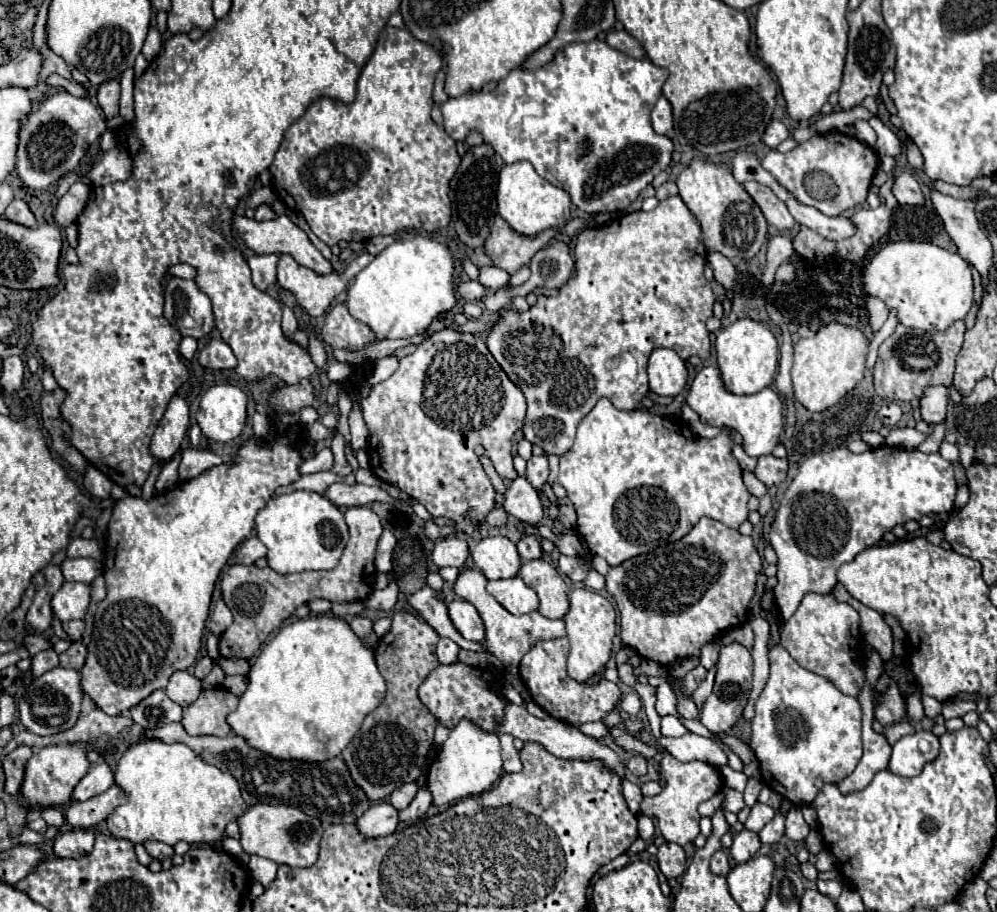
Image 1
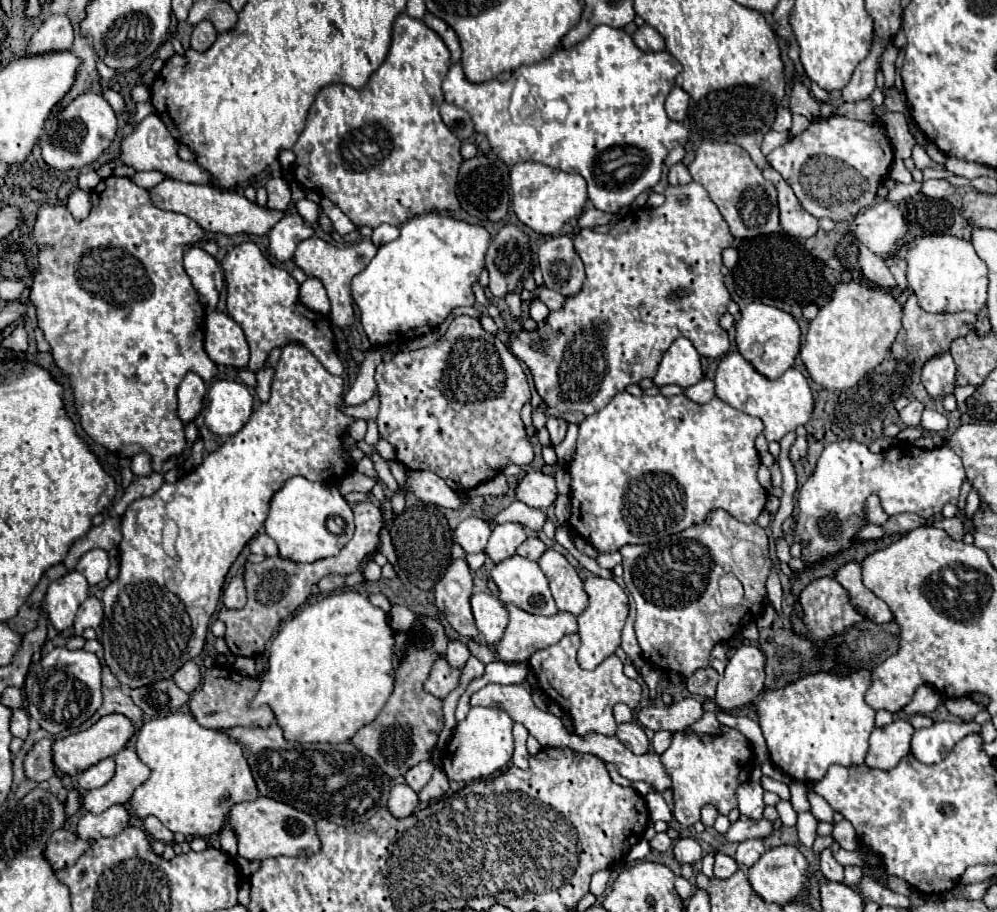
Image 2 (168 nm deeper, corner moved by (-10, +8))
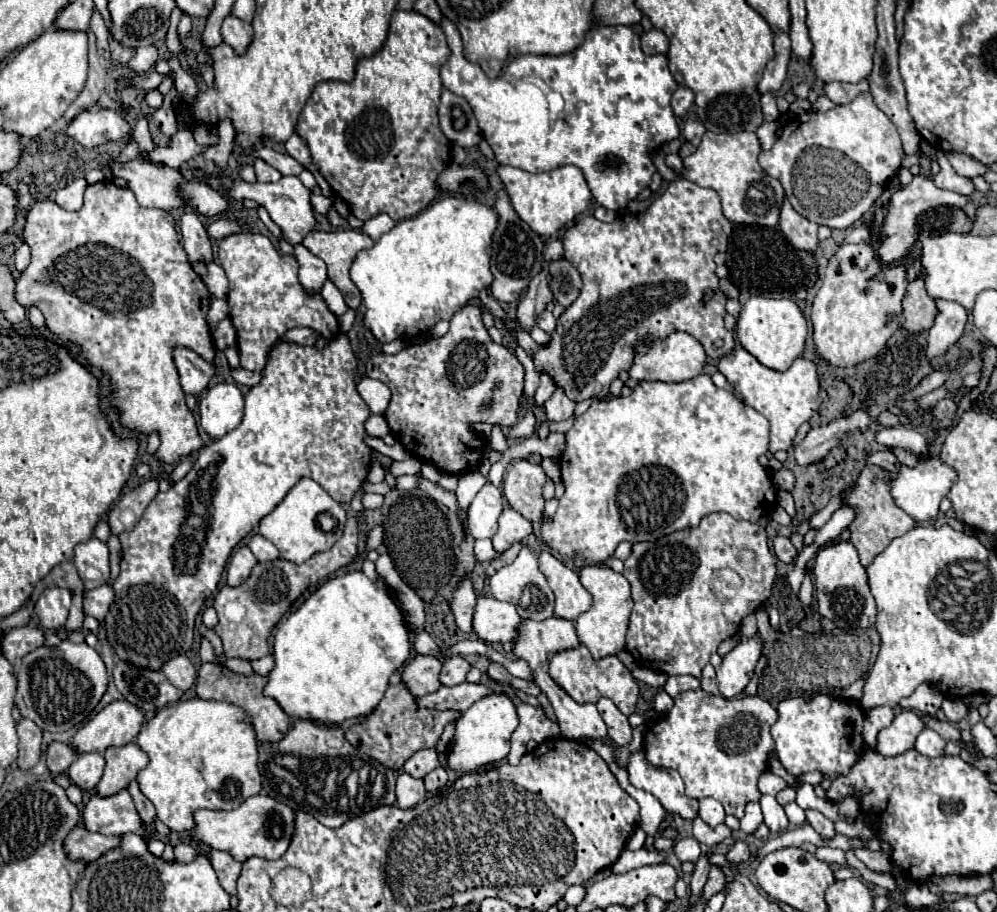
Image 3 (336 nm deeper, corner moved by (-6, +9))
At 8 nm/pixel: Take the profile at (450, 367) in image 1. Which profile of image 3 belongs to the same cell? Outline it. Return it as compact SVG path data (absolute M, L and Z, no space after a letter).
M465 306L451 318L449 332L441 338L413 344L395 356L377 354L367 362L367 376L381 380L391 390L391 402L383 412L391 434L419 460L443 470L441 474L461 476L477 470L483 460L487 438L475 430L475 424L487 422L491 426L511 428L519 416L519 402L523 396L525 368L513 352L493 342L481 322L479 306Z

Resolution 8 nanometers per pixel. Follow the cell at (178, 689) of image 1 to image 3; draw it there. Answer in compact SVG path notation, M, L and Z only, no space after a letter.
M177 656L173 660L169 660L165 666L163 666L163 674L167 676L167 680L181 688L181 690L189 690L193 684L195 684L195 678L197 678L197 670L195 666L189 662L187 656Z

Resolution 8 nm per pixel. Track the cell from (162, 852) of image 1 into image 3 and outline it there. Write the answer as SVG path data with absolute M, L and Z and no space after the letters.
M135 780L127 786L127 790L129 790L129 794L131 794L133 802L135 802L135 808L137 808L139 816L141 816L141 820L143 820L145 824L153 826L153 824L155 824L155 818L157 818L157 814L155 814L155 806L141 794L141 790L139 790L139 786L137 786Z

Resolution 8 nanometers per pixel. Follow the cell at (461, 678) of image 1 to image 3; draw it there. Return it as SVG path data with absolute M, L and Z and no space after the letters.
M417 654L403 670L403 682L413 696L425 696L441 688L441 662L435 656Z

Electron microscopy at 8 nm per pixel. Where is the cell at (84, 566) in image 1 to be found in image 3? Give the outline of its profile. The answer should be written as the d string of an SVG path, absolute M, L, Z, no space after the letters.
M91 538L79 546L75 546L75 558L73 558L77 572L81 574L81 582L85 582L85 588L97 588L109 580L109 550L107 544Z

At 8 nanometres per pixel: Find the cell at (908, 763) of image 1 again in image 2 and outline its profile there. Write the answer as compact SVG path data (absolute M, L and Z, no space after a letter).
M941 721L935 723L933 727L927 729L917 729L911 741L911 753L921 761L921 763L939 763L943 761L949 751L967 735L977 735L981 733L981 725L975 721L959 721L959 723L949 723Z

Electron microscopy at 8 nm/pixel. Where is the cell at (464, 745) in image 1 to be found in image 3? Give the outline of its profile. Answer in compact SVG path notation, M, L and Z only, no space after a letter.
M493 694L477 700L465 714L457 720L455 740L451 752L447 754L447 766L455 772L477 772L483 766L497 764L509 754L509 736L517 728L515 704L507 694Z

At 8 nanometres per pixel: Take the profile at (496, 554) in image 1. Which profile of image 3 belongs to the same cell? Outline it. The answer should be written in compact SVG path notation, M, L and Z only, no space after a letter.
M505 508L503 514L499 516L499 530L493 536L493 548L497 554L505 552L511 544L521 542L525 536L533 532L531 522L525 520L517 510Z

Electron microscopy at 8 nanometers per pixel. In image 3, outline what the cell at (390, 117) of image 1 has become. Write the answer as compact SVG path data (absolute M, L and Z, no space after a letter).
M395 10L383 48L357 64L353 82L321 82L301 110L295 132L307 142L311 160L337 196L341 196L355 218L367 222L377 214L403 220L425 210L443 190L437 186L441 170L451 162L451 144L439 128L437 106L441 96L439 70L451 50L443 30L415 10Z

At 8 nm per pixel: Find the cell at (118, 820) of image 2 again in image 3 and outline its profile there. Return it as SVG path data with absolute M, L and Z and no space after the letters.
M121 790L109 798L93 796L83 810L83 822L89 832L99 832L107 836L133 832L145 836L143 822L127 790Z

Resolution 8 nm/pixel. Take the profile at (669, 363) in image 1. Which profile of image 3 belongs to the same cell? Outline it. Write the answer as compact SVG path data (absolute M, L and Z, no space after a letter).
M673 332L663 340L655 340L645 352L643 346L637 348L635 364L629 370L629 376L635 380L659 380L659 382L683 382L689 378L695 378L703 372L705 366L705 352L703 346L687 332Z

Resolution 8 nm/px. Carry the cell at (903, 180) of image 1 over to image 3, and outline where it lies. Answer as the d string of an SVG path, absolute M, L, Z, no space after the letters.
M941 150L937 152L937 162L939 166L941 166L941 172L939 172L939 174L935 176L935 180L933 180L937 188L951 190L951 192L957 192L957 194L971 194L971 192L975 190L969 178L959 176L959 174L951 168L945 152L941 152Z

